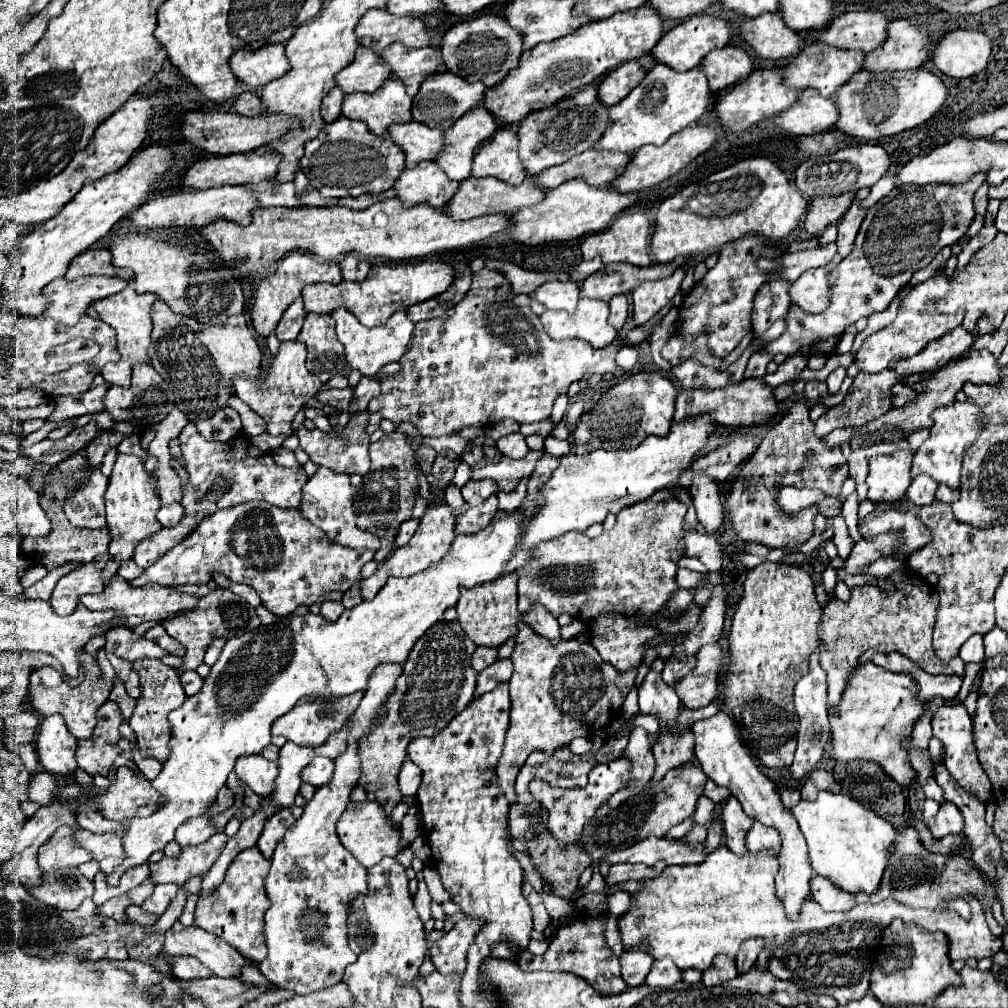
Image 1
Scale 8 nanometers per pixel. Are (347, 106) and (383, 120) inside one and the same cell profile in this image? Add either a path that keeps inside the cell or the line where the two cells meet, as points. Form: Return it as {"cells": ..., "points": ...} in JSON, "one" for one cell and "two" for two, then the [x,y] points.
{"cells":"one","points":[[359,108],[378,122]]}

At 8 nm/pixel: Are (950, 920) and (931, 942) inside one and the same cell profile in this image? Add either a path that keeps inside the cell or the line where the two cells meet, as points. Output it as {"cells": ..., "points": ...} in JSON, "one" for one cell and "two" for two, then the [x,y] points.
{"cells":"two","points":[[903,920],[907,924],[917,925],[925,930],[944,933],[948,938],[949,958],[951,961]]}

